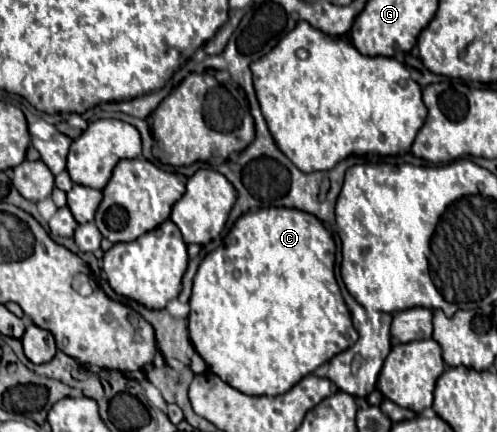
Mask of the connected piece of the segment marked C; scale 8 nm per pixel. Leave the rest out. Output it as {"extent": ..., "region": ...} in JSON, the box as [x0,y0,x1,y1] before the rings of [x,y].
{"extent":[187,208,357,396],"region":[[[261,208],[261,210],[255,210],[255,212],[243,214],[235,222],[231,232],[225,236],[223,246],[217,248],[211,256],[203,258],[203,262],[199,264],[197,274],[193,278],[193,290],[191,290],[191,300],[189,300],[191,312],[187,317],[187,326],[189,336],[191,336],[191,344],[199,352],[199,356],[205,360],[209,370],[215,376],[219,376],[223,382],[227,382],[229,386],[233,386],[235,390],[239,390],[243,394],[249,394],[249,396],[277,396],[277,394],[285,394],[287,390],[291,390],[301,378],[311,374],[323,362],[329,362],[333,356],[337,356],[339,352],[353,346],[357,342],[357,332],[351,324],[351,312],[349,312],[346,303],[343,302],[341,290],[339,290],[335,274],[333,274],[335,250],[337,250],[335,240],[331,238],[331,234],[323,226],[323,222],[319,218],[315,218],[313,214],[307,214],[307,212],[301,212],[301,210],[295,210],[295,208]]]}

